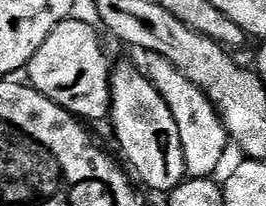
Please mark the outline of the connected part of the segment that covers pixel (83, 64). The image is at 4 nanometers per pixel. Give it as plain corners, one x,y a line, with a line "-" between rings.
77,16
60,22
51,36
43,40
39,52
29,61
28,74
28,85
47,96
47,100
62,106
68,114
89,124
105,122
110,117
111,61
101,47
100,36

